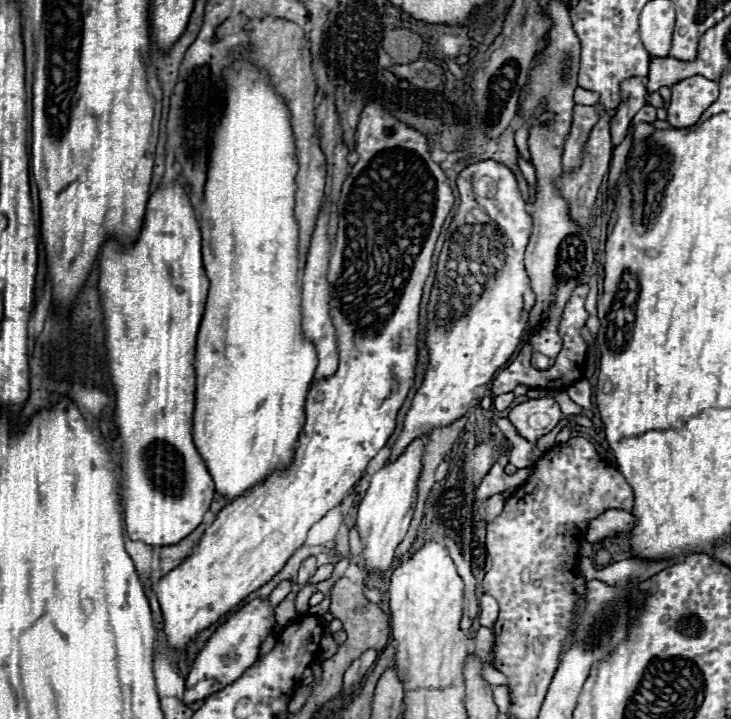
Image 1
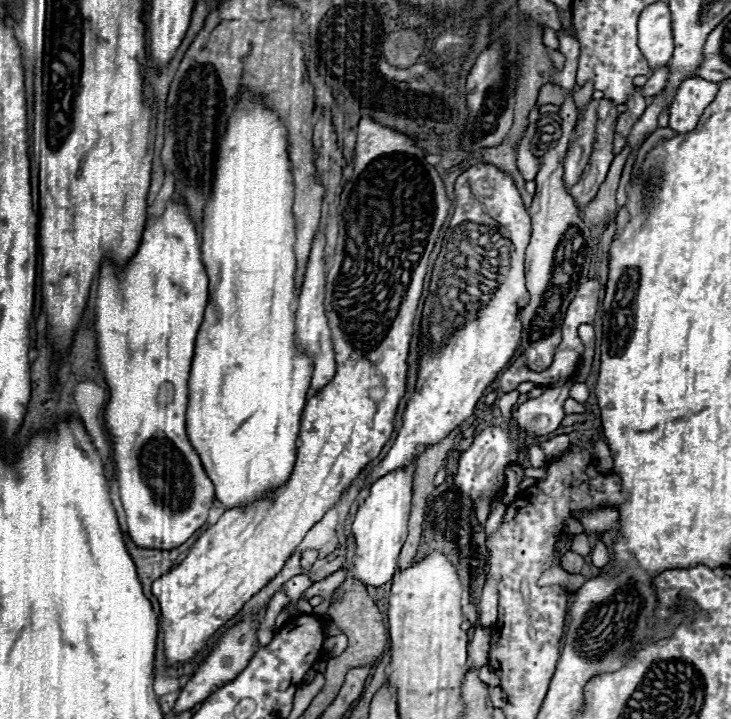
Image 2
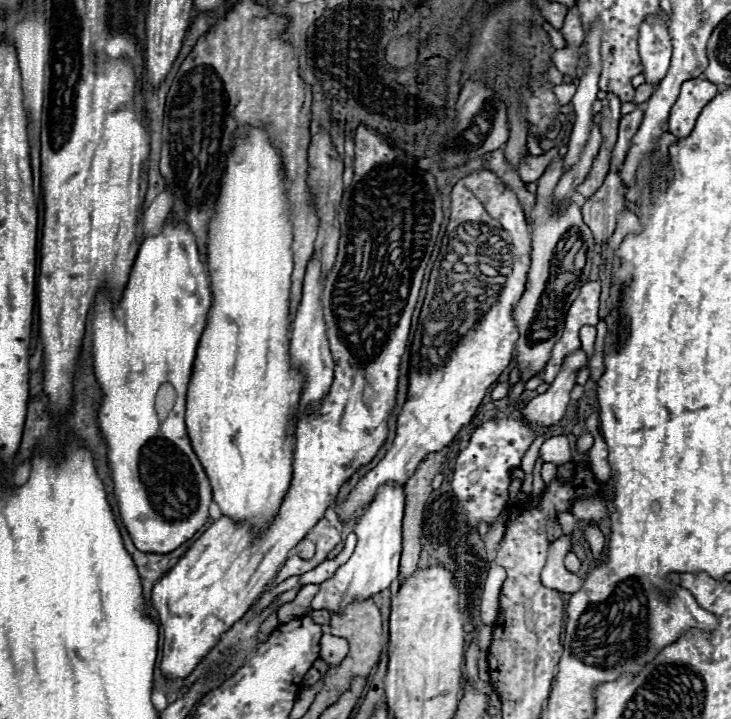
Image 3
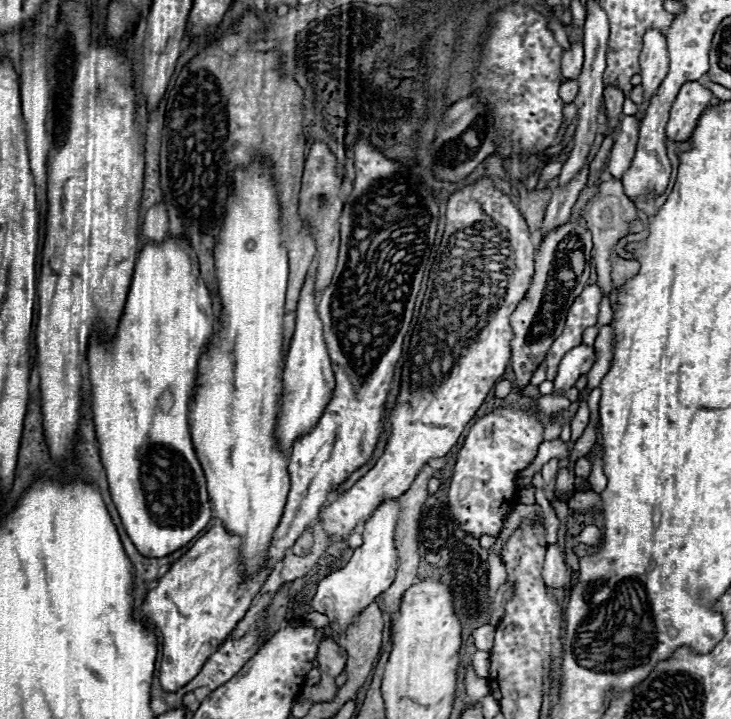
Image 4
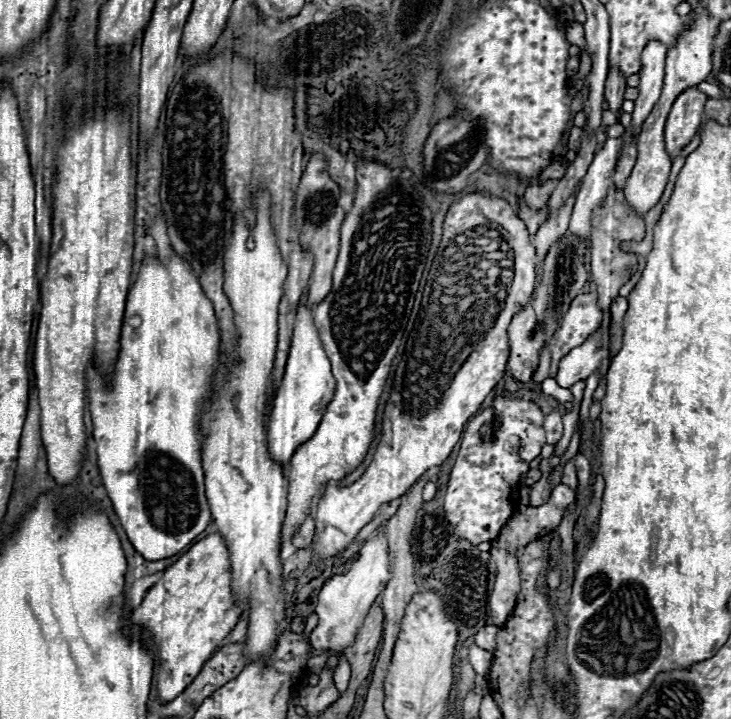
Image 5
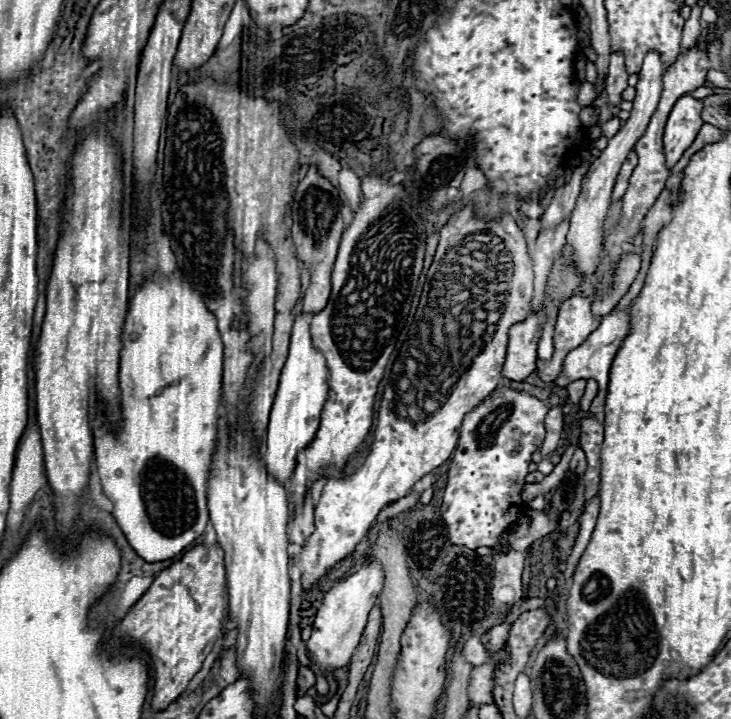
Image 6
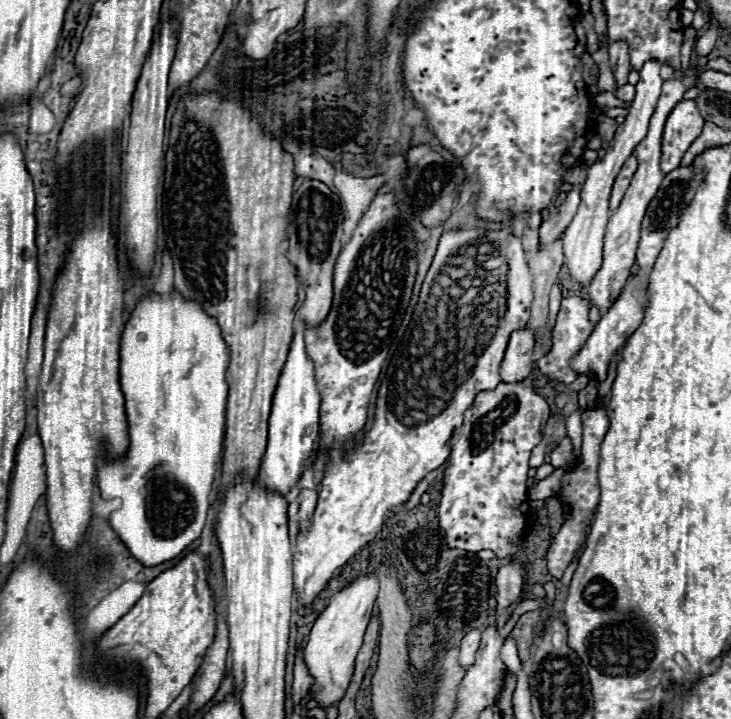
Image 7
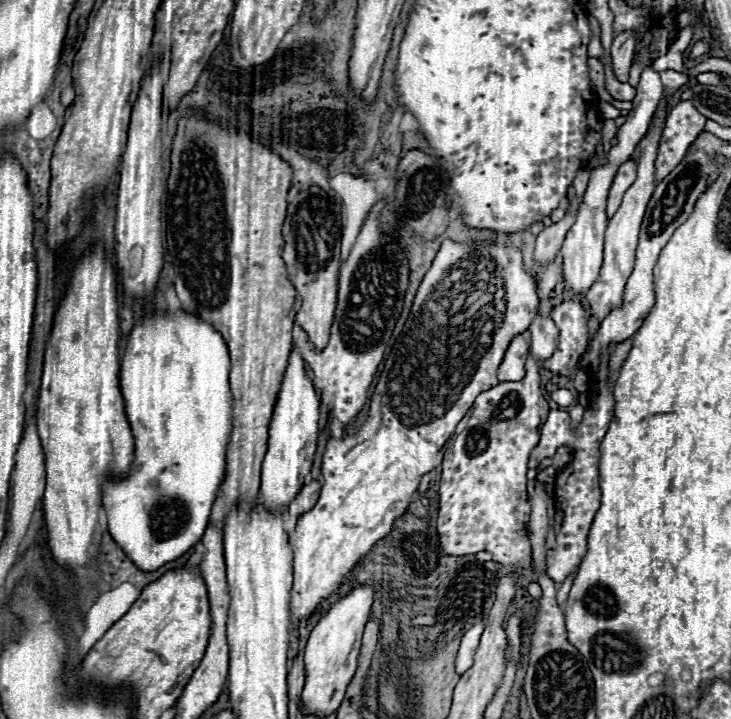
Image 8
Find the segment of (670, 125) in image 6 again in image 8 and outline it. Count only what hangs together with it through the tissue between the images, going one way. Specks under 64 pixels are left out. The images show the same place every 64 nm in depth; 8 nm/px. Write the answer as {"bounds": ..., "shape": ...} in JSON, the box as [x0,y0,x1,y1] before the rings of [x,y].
{"bounds":[656,100,706,182],"shape":[[[684,100],[670,110],[670,114],[666,116],[656,160],[658,182],[666,178],[666,174],[670,174],[670,170],[674,170],[682,162],[690,144],[704,130],[704,124],[706,118],[698,114],[698,110],[692,106],[690,100]]]}

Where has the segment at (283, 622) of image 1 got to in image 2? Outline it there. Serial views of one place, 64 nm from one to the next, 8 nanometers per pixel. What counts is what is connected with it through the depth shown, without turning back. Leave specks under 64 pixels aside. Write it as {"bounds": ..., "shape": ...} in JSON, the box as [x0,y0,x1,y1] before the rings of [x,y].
{"bounds":[284,576,314,604],"shape":[[[294,576],[294,578],[290,578],[286,584],[284,584],[284,588],[286,588],[286,594],[288,594],[288,598],[290,598],[290,602],[288,604],[294,604],[294,598],[298,598],[308,586],[312,586],[314,584],[314,580],[310,580],[308,576]]]}

